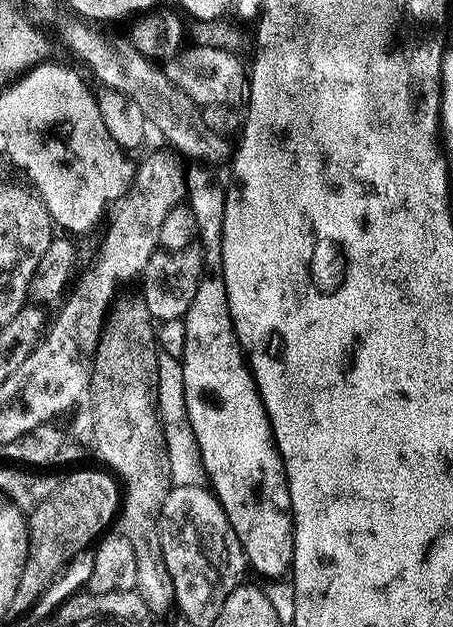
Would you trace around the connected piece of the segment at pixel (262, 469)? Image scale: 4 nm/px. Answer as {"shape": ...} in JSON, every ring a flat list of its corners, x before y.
{"shape":[[209,279,204,286,197,289,197,296,191,298,191,306,187,310,187,314,183,318,185,324,185,345,179,351,179,359,181,361,181,369,183,370,183,390,187,398,187,414,189,415,189,425,191,430,195,430,195,438,199,442,199,454,201,461,205,467,205,478,208,487,211,489,218,502,223,506,223,510,227,514,227,522,231,522,231,526,235,530,235,534,239,538,239,542,245,551,245,558,250,569,253,568,261,576,277,576,273,578,281,578,281,576,290,571,293,563,293,507,291,506,291,498,289,497,289,483,285,477,285,467,281,461,281,455,277,449,277,443,273,441,273,427,269,425,269,415,261,401,261,395,257,390,257,384,253,381,253,373,250,372,247,363,246,353,241,350,241,343,237,341,237,335,233,329,231,322,231,312,227,306,227,290,222,285,220,279]]}

